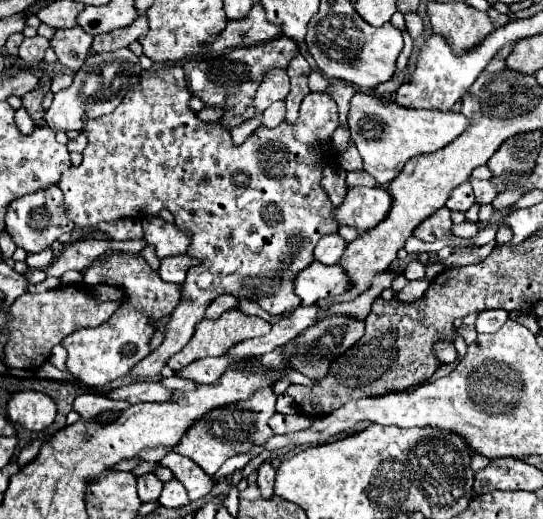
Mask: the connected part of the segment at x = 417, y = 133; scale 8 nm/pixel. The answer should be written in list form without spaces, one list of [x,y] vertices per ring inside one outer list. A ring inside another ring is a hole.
[[[357,92],[351,98],[351,108],[347,116],[351,128],[351,140],[355,142],[365,172],[375,178],[379,186],[387,186],[405,166],[405,162],[419,154],[435,152],[467,130],[469,122],[461,112],[437,112],[437,110],[411,110],[397,104],[381,104],[375,96]]]

